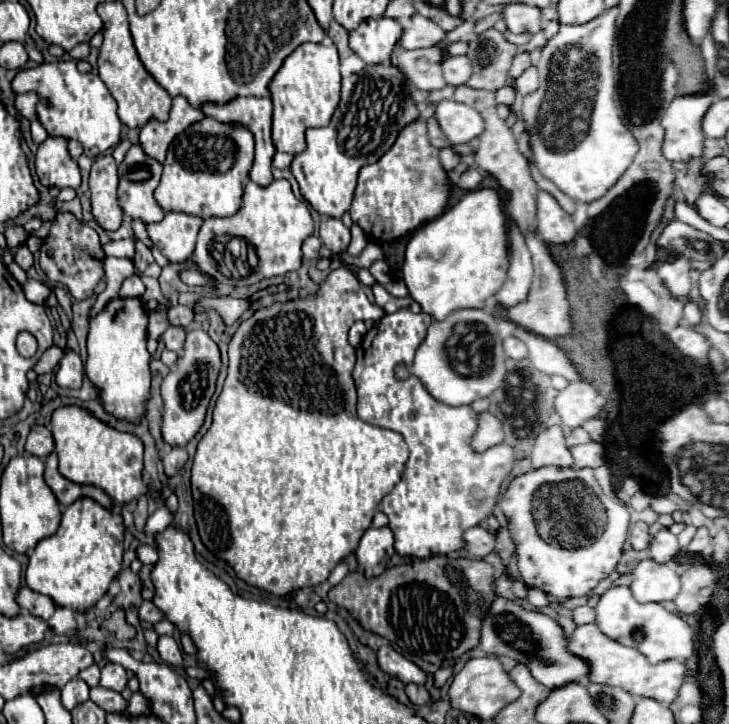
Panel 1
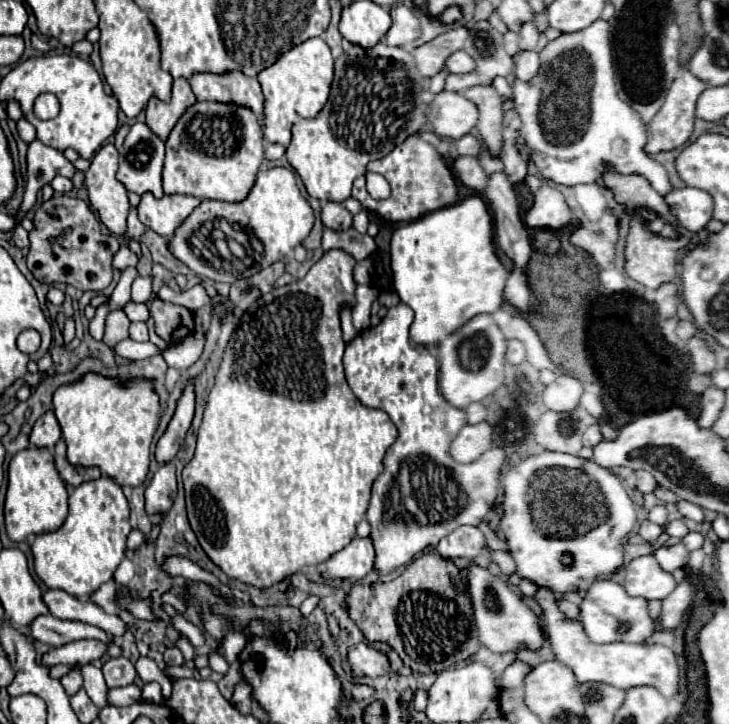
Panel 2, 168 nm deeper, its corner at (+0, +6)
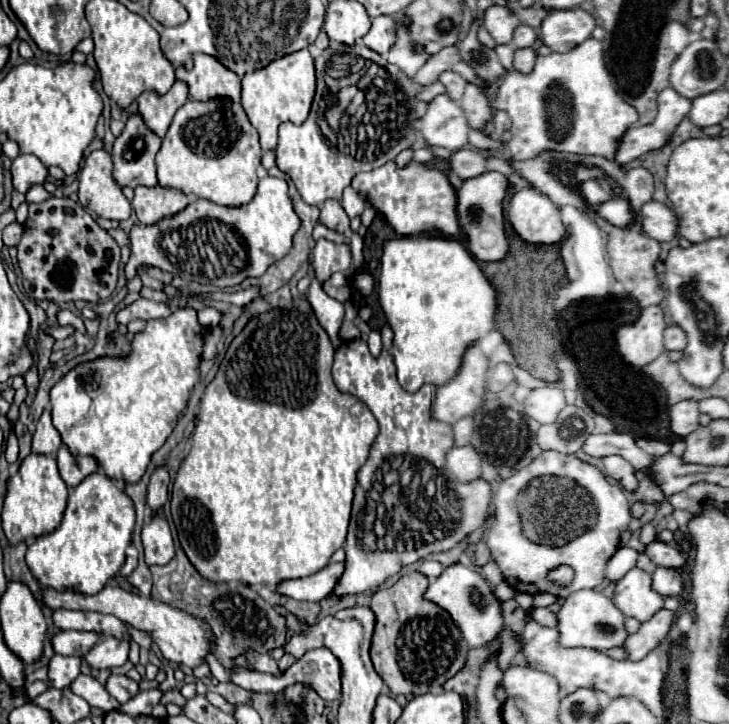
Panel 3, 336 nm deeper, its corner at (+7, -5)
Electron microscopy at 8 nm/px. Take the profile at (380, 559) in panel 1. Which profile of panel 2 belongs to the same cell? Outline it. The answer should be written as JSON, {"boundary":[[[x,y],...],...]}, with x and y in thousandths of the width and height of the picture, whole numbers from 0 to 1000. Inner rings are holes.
{"boundary":[[[486,743],[475,757],[447,773],[444,801],[497,801],[513,785],[513,754],[508,743]]]}

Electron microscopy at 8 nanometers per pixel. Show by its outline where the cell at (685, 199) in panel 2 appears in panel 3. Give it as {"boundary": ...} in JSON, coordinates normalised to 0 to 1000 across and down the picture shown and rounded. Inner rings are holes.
{"boundary":[[[890,278],[882,283],[882,319],[901,333],[920,333],[931,319],[929,294],[904,278]]]}

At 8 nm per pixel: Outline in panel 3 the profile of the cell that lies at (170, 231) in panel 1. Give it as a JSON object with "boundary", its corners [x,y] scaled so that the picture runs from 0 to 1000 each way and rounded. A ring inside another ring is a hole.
{"boundary":[[[188,258],[185,275],[180,278],[182,291],[193,311],[218,308],[226,300],[237,300],[259,283],[259,272],[248,269],[248,264],[226,264],[224,258]]]}

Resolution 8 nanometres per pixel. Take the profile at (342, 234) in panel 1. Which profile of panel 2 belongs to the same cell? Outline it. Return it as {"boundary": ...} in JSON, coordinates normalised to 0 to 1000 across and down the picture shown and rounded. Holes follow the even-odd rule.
{"boundary":[[[450,279],[442,287],[442,307],[455,318],[477,318],[483,312],[483,296],[464,279]]]}

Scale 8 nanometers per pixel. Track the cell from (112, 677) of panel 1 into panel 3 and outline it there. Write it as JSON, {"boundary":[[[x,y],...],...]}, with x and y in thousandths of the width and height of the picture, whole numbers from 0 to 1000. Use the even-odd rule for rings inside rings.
{"boundary":[[[155,930],[155,932],[150,932],[150,938],[144,943],[144,952],[163,971],[171,971],[191,954],[191,946],[182,938],[177,938],[174,932],[158,932]]]}

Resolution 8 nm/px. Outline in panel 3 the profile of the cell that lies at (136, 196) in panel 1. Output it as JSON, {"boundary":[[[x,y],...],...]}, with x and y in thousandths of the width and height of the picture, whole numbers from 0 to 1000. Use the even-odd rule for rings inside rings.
{"boundary":[[[182,159],[177,162],[169,184],[158,192],[155,200],[155,247],[158,253],[169,261],[169,258],[215,258],[215,228],[213,228],[213,214],[221,203],[221,192],[215,186],[210,186],[210,181],[204,181],[193,164],[193,159]]]}

